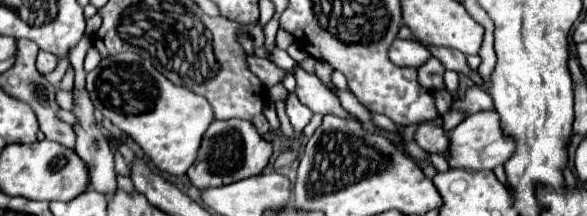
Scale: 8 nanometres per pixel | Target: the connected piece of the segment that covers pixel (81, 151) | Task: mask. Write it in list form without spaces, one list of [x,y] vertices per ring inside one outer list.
[[[85,91],[75,95],[73,113],[79,119],[79,123],[73,125],[77,131],[75,151],[89,171],[87,189],[99,191],[105,197],[109,197],[117,191],[117,177],[113,171],[113,153],[111,153],[105,137],[101,135],[101,131],[95,125],[93,105]]]

